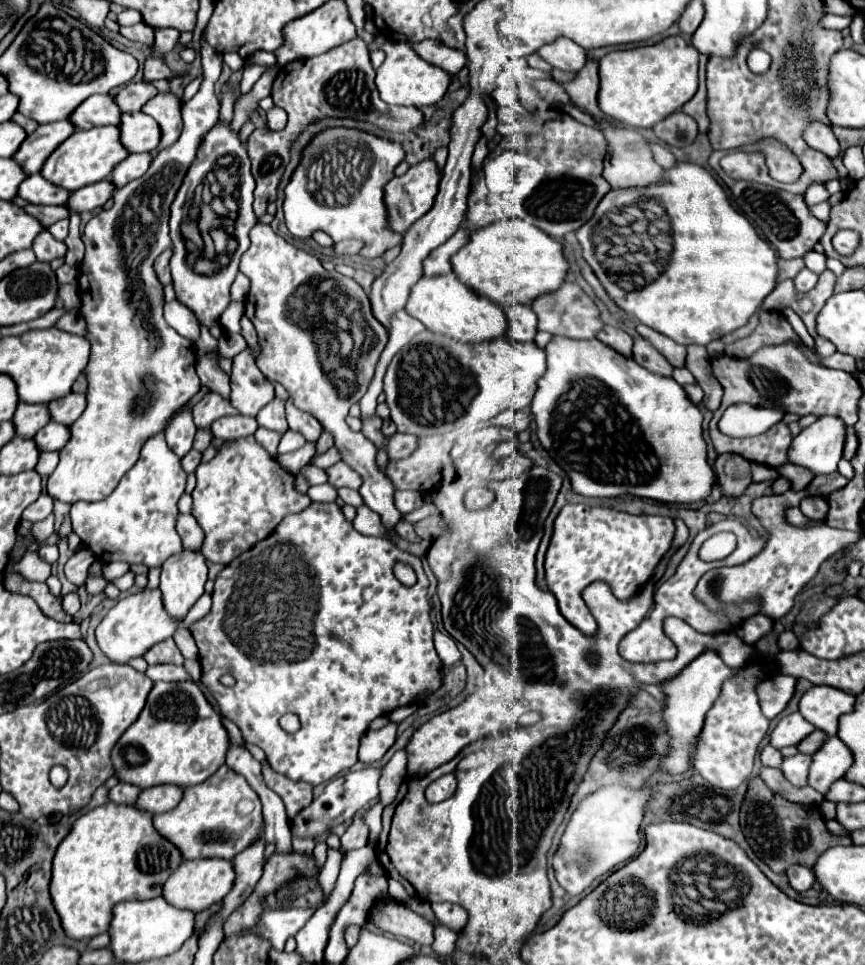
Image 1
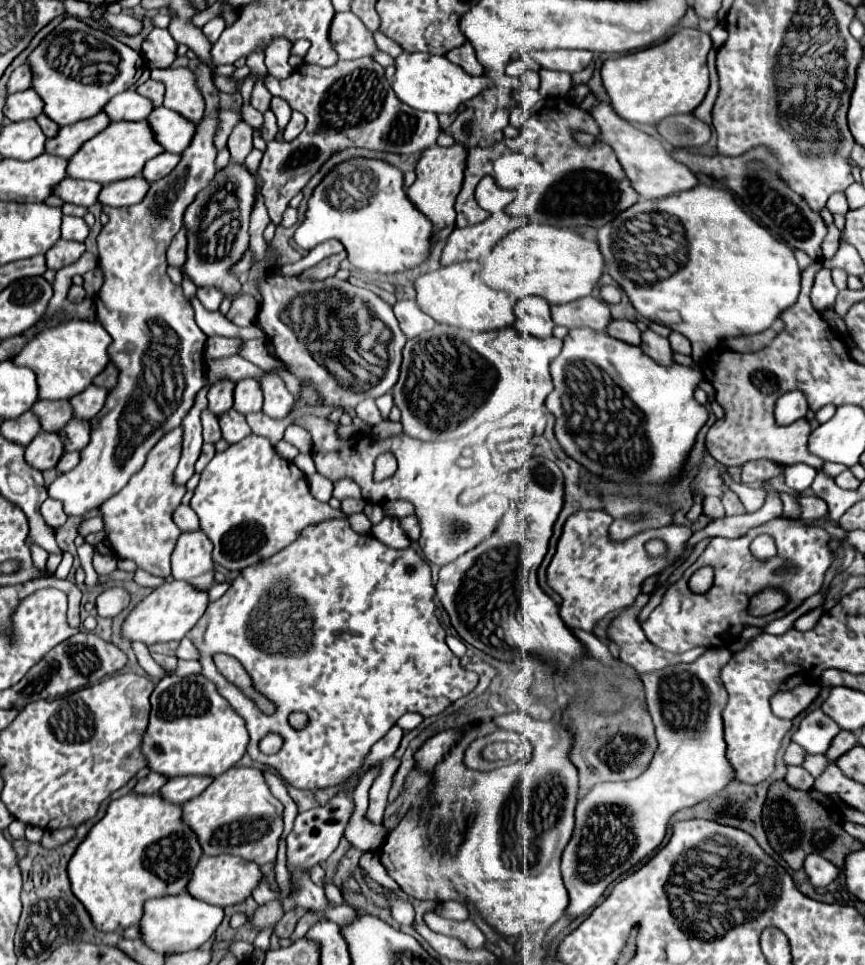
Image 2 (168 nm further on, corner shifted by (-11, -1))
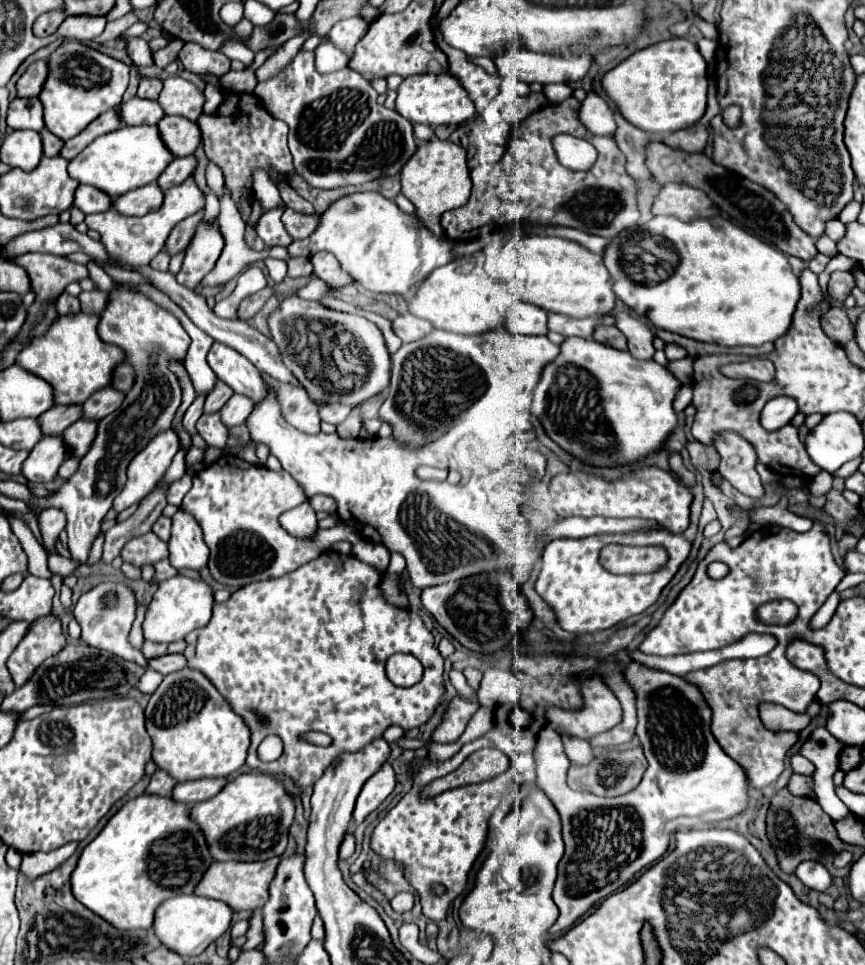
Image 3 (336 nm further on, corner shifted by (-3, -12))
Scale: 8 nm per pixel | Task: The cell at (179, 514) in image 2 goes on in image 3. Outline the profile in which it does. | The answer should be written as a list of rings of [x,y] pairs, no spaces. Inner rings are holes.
[[[159,517],[157,523],[153,525],[153,533],[157,533],[163,541],[169,541],[171,537],[171,517]]]

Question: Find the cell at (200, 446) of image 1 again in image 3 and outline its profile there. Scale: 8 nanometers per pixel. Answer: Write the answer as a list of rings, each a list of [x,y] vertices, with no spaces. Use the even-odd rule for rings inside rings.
[[[197,397],[183,415],[183,429],[189,435],[197,435],[197,419],[203,415],[203,401],[205,397]]]

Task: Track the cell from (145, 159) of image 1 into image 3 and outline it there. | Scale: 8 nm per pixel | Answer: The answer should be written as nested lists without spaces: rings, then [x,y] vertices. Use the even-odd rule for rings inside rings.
[[[181,157],[181,159],[173,159],[171,165],[165,167],[165,171],[157,177],[157,187],[161,187],[161,191],[167,191],[169,187],[183,183],[183,179],[187,179],[189,175],[195,173],[195,157]]]

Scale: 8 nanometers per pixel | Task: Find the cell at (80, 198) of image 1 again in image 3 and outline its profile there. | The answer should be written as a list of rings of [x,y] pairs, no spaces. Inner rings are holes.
[[[155,183],[127,191],[125,195],[117,197],[111,205],[111,209],[115,209],[121,215],[147,215],[155,209],[159,209],[159,203],[163,203],[163,191],[159,187],[155,187]]]

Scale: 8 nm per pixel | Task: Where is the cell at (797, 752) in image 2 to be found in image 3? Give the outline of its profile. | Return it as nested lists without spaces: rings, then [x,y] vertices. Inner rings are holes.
[[[799,753],[791,757],[791,767],[793,767],[793,771],[799,773],[799,775],[811,775],[811,773],[813,773],[813,765],[811,765],[805,757],[801,757]]]

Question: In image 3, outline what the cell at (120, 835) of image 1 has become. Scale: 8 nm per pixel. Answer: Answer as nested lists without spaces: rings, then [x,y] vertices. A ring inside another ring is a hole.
[[[141,795],[127,801],[83,849],[75,871],[71,873],[71,891],[83,907],[105,919],[115,929],[149,929],[153,925],[155,909],[171,897],[191,895],[203,875],[203,869],[211,863],[213,859],[207,851],[203,833],[189,819],[185,803],[175,803],[169,797]]]

